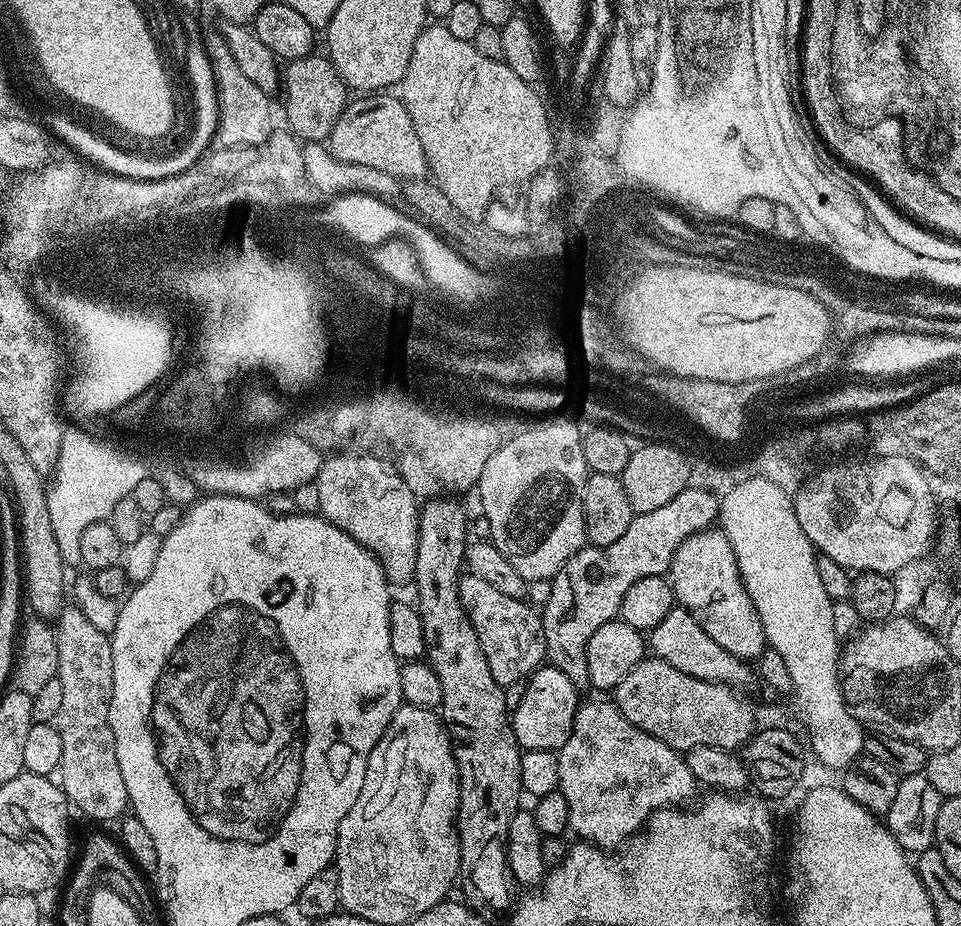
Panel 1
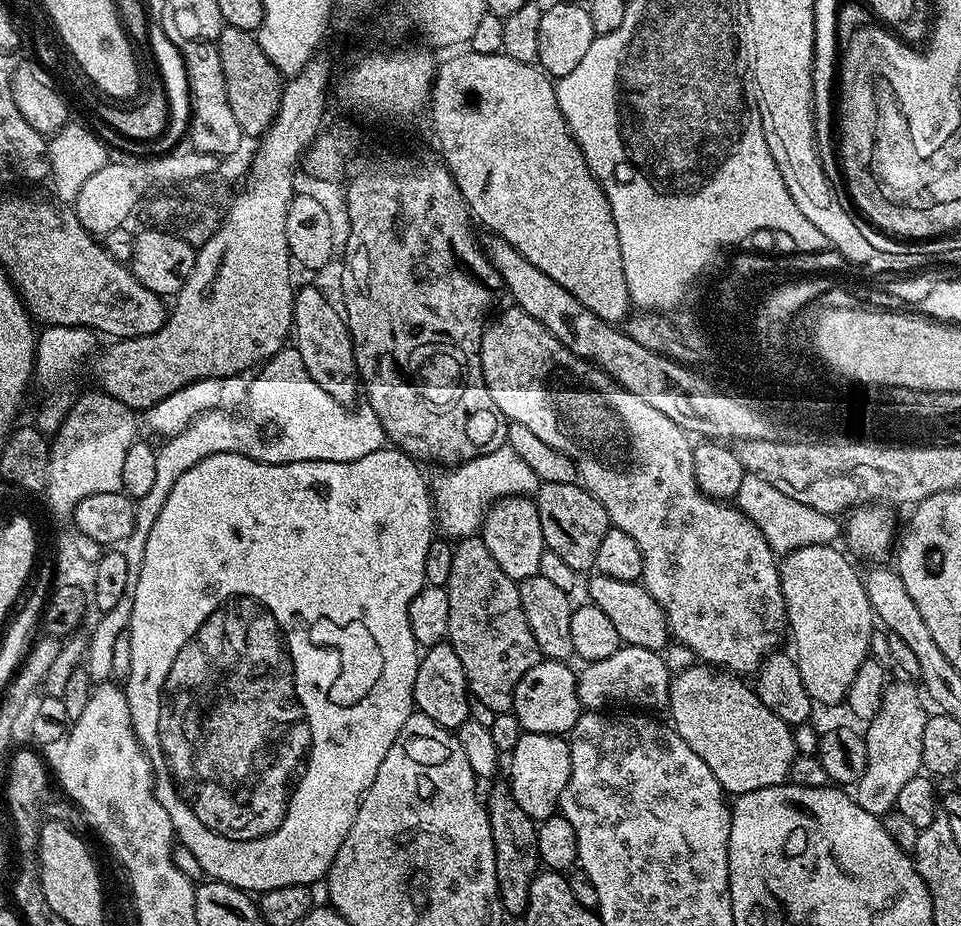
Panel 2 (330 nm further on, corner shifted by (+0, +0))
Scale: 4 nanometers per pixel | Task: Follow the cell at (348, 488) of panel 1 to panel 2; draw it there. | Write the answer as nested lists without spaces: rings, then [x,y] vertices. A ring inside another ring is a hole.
[[[304,288],[295,293],[292,302],[292,330],[294,347],[302,358],[302,366],[334,398],[342,405],[348,406],[358,396],[358,377],[354,350],[352,349],[352,335],[348,333],[348,326],[341,309],[336,308],[316,288]]]

